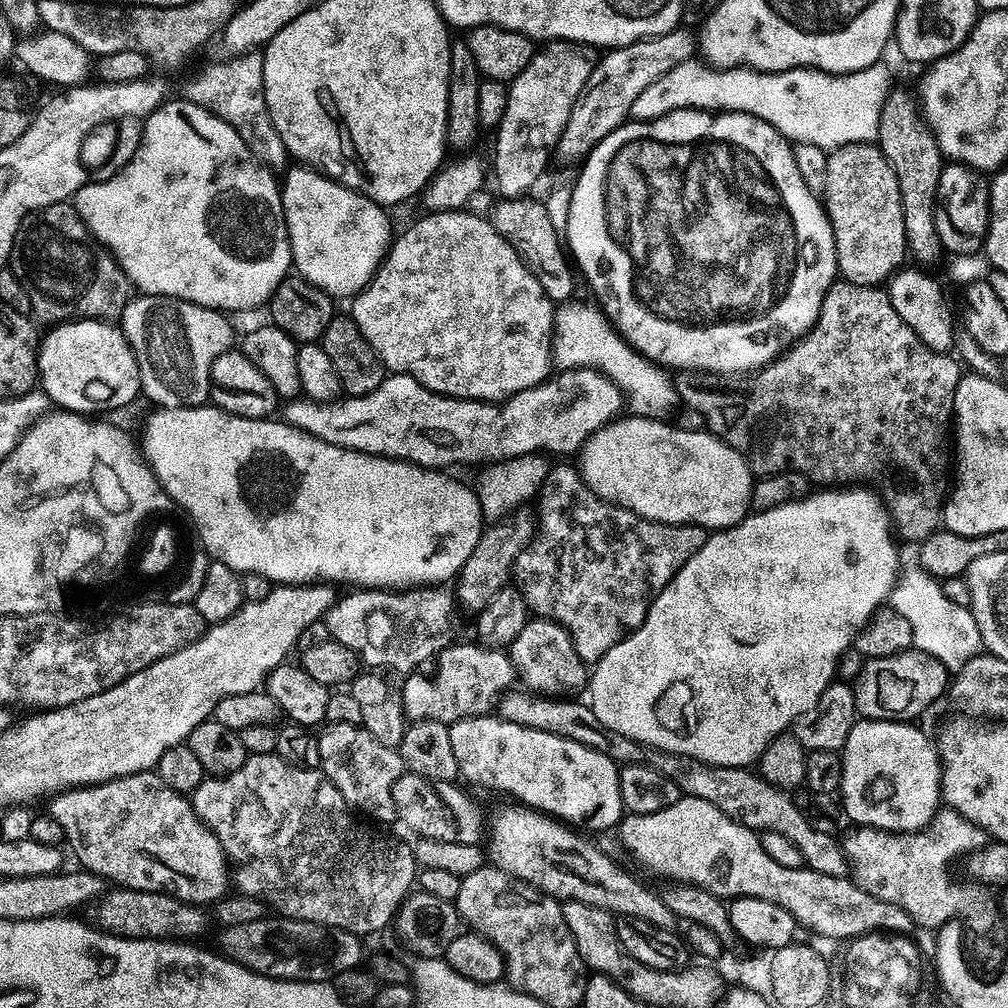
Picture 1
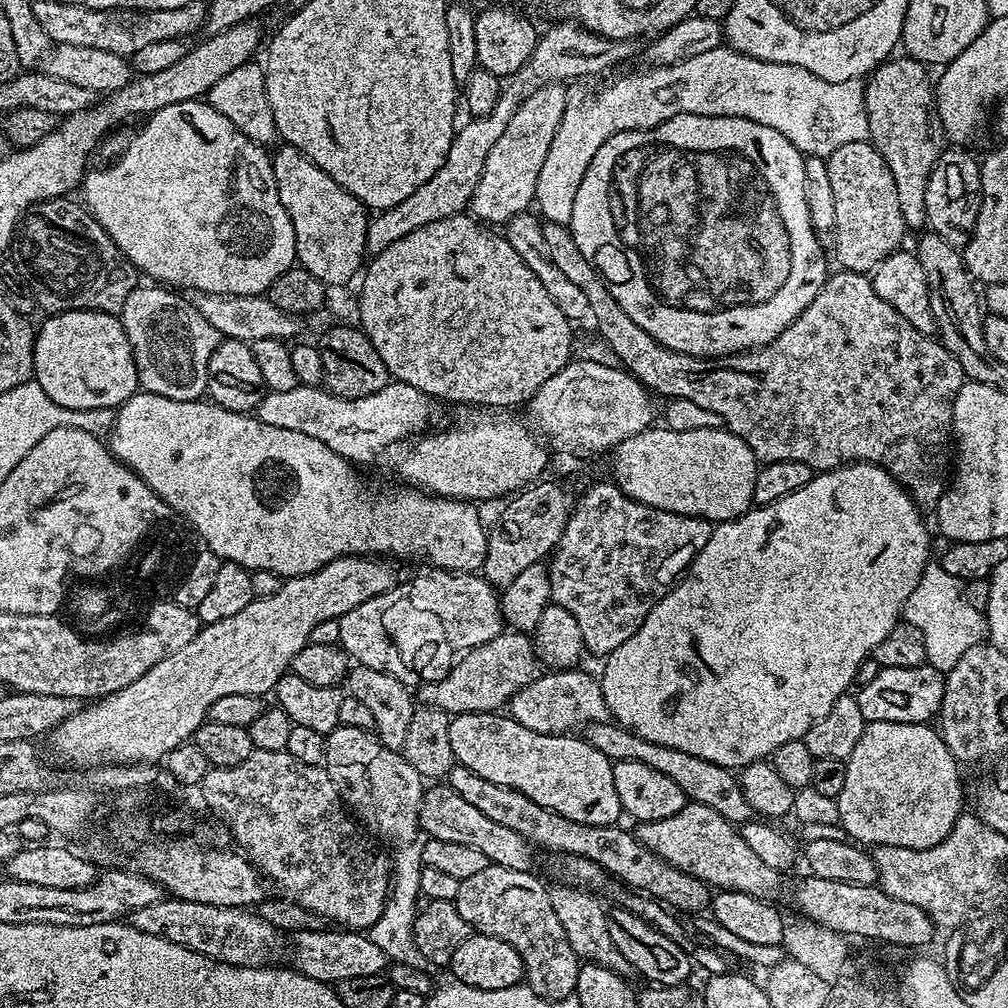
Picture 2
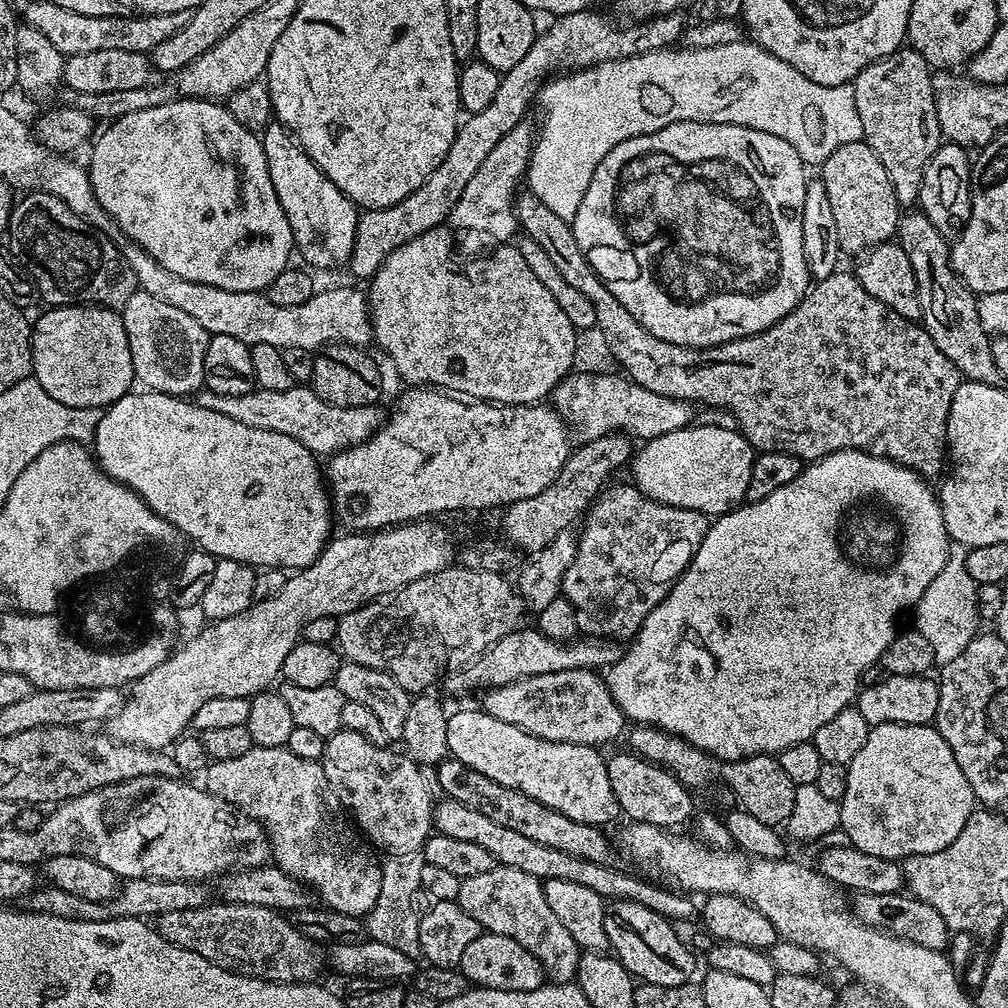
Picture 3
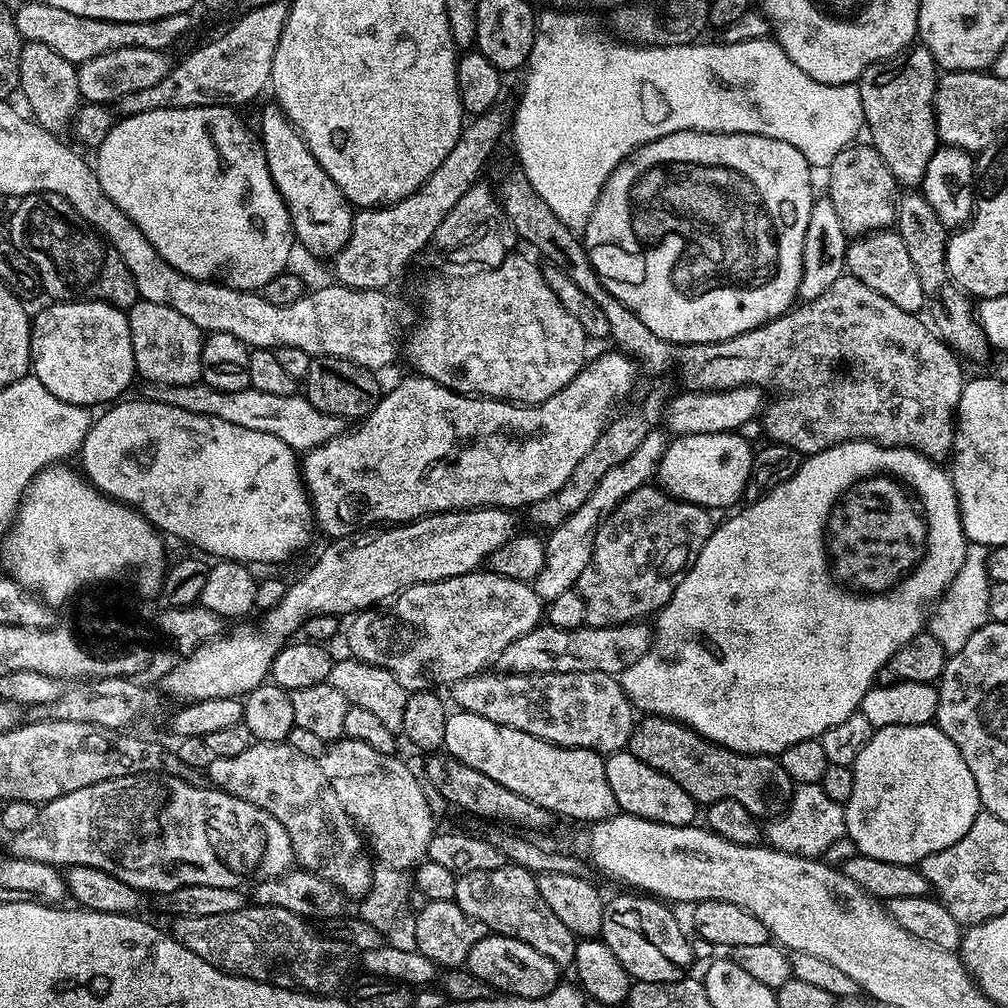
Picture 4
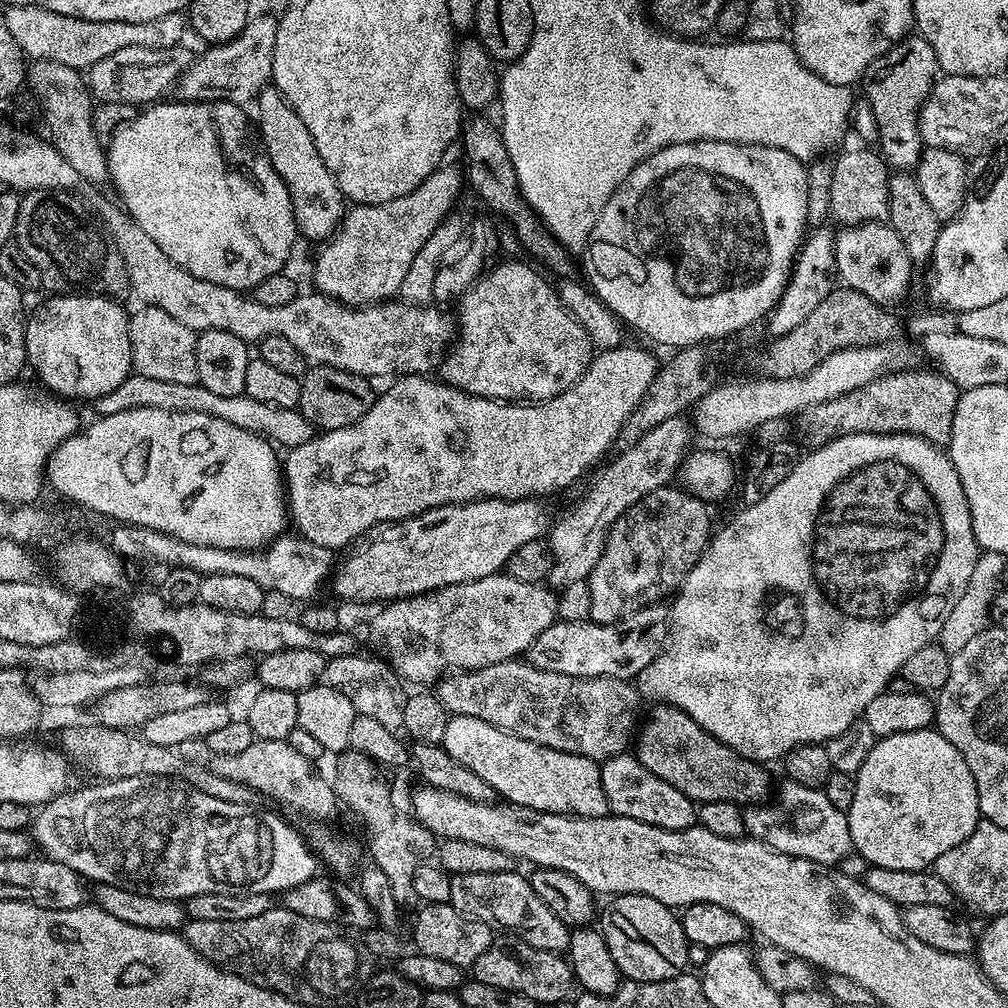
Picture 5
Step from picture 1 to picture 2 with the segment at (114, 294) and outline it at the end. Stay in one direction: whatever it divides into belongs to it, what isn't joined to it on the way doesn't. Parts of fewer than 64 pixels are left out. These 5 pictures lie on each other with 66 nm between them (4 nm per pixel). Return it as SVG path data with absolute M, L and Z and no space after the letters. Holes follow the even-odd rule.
M57 198L30 205L16 226L10 245L11 259L28 281L37 305L41 309L45 308L45 313L87 310L118 314L122 306L126 306L126 298L130 298L132 291L138 287L136 267L120 253L120 247L108 237L106 230L93 218L91 212L77 201L76 204L72 198Z

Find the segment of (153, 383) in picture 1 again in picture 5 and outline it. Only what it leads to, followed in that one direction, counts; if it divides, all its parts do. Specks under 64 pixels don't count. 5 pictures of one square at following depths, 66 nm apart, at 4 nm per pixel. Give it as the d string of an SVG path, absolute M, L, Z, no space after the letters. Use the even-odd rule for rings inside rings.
M147 306L137 309L137 312L133 311L128 318L132 372L146 378L158 378L161 382L197 383L198 362L194 358L197 333L182 326L178 318L170 318L166 310Z

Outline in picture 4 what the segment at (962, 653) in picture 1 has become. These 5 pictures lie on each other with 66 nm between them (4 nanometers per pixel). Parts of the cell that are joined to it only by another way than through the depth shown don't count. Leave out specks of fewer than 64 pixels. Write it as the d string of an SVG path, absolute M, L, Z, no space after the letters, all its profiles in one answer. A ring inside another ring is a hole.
M969 543L958 574L954 574L954 578L944 589L943 596L931 609L931 634L934 638L938 638L944 651L949 654L962 650L962 646L966 646L966 642L970 642L970 634L974 634L974 630L978 630L983 624L989 623L988 554L989 549L985 545Z

